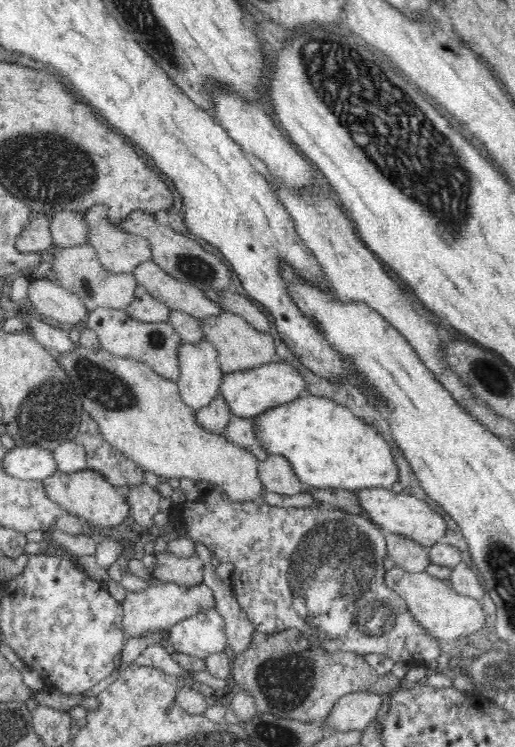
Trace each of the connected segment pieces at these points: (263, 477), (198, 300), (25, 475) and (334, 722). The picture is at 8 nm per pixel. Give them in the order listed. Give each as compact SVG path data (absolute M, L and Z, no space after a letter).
M270 455L267 460L260 461L258 466L259 482L264 491L286 497L298 496L302 492L302 483L292 471L287 458Z
M140 261L132 272L135 284L143 286L160 302L169 306L171 310L179 310L201 319L208 315L217 315L221 308L212 302L196 286L178 281L168 276L154 261Z
M16 445L6 452L2 467L14 479L31 481L42 481L58 471L52 450L36 446Z
M369 690L348 693L337 700L338 704L321 723L330 730L363 731L370 722L375 720L383 700L384 695L377 695Z

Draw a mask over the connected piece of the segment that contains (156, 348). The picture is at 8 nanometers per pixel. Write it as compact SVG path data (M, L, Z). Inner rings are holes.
M95 308L88 312L84 324L95 332L94 336L102 349L115 355L134 357L167 380L176 381L179 377L177 348L183 341L168 322L140 322L132 318L125 309Z

